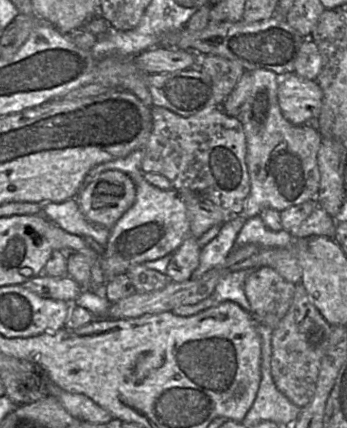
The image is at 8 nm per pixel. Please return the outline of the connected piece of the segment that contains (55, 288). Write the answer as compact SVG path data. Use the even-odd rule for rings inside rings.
M44 273L32 277L22 286L42 298L63 300L72 304L83 290L69 275L54 278Z

